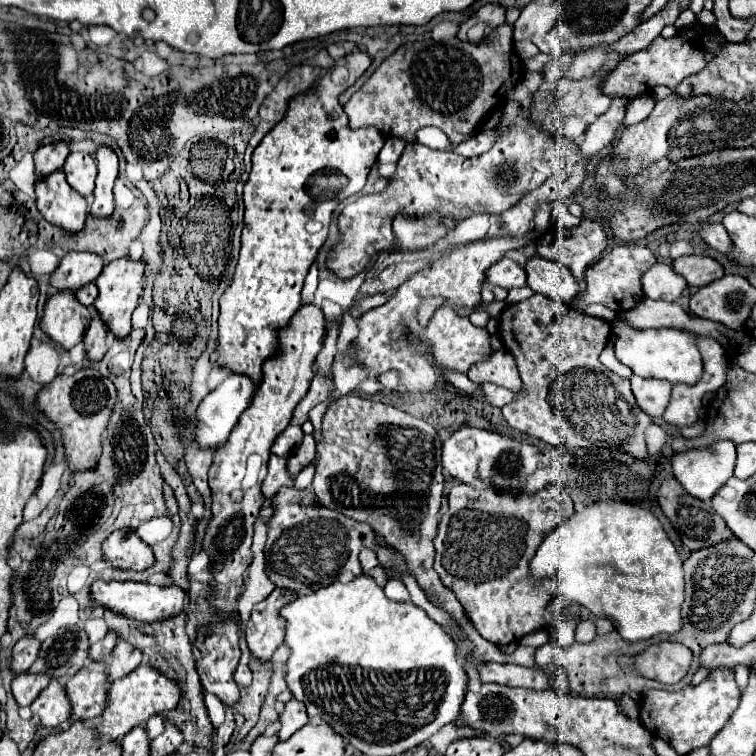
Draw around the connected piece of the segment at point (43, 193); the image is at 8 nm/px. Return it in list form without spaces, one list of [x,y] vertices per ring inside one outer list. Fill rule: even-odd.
[[[59,168],[49,176],[41,176],[35,180],[35,196],[37,208],[45,220],[65,228],[79,232],[87,218],[87,202],[81,194],[69,188],[65,180],[65,172]]]

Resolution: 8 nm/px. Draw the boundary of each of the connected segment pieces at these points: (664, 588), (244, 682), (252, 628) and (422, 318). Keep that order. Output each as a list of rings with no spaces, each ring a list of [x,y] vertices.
[[[597,500],[585,510],[575,512],[569,520],[557,524],[537,548],[535,558],[529,564],[529,572],[535,580],[547,580],[561,576],[561,594],[567,602],[577,602],[591,610],[599,618],[613,622],[623,640],[647,640],[655,634],[673,634],[681,628],[681,604],[683,592],[683,568],[679,552],[665,534],[661,522],[645,508],[619,500]]]
[[[243,658],[241,662],[239,662],[239,666],[237,666],[237,670],[235,670],[235,682],[239,684],[239,688],[243,688],[243,686],[249,686],[251,684],[251,670],[249,670],[249,666],[247,666],[247,660]]]
[[[275,588],[263,602],[255,604],[247,622],[247,646],[259,660],[269,660],[285,640],[287,622],[279,610],[297,598],[295,592]]]
[[[429,298],[429,300],[425,300],[421,306],[419,306],[419,322],[421,324],[427,324],[429,322],[429,316],[433,314],[433,310],[437,308],[437,306],[441,306],[443,304],[443,298]]]

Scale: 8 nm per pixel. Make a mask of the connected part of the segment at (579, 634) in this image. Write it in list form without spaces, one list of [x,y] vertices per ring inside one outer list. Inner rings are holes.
[[[591,620],[579,622],[579,626],[575,630],[575,640],[577,642],[591,642],[593,638],[595,638],[595,624]]]

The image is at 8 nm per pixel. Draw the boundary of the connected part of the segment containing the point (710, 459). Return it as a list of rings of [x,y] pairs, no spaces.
[[[719,440],[707,448],[693,448],[693,450],[677,452],[671,458],[671,464],[673,464],[673,474],[681,482],[685,492],[689,492],[691,496],[695,496],[703,502],[709,502],[713,498],[713,494],[733,476],[735,444],[731,440]]]

